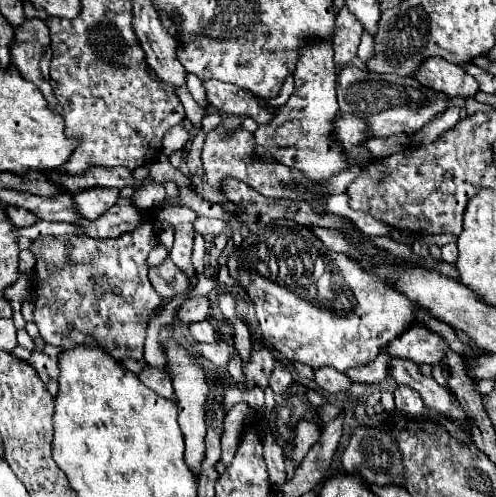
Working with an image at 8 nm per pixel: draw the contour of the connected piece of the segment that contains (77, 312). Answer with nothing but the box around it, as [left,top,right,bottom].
[31,219,163,359]

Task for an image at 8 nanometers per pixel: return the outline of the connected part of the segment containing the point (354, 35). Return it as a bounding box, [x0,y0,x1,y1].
[333,7,363,65]

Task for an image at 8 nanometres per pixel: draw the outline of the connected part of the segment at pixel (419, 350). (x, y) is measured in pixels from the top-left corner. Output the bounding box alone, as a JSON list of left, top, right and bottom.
[383,323,447,365]

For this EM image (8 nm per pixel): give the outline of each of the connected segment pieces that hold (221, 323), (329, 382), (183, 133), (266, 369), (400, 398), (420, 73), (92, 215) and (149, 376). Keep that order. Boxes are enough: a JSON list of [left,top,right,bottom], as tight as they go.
[[215,317,233,343],[315,369,353,393],[163,121,191,155],[243,337,275,389],[395,385,425,415],[413,57,479,99],[73,187,120,221],[137,367,175,399]]

